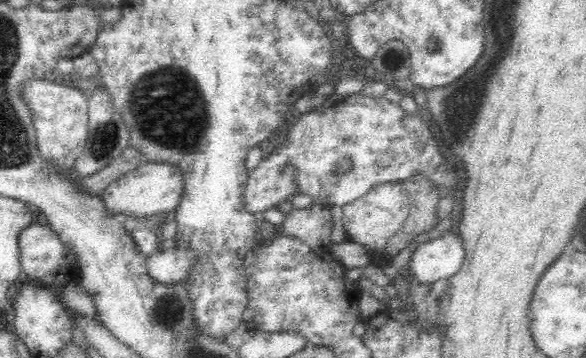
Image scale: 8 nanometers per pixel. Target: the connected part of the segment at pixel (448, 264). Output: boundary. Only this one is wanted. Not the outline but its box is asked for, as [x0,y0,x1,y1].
[409,231,466,282]

